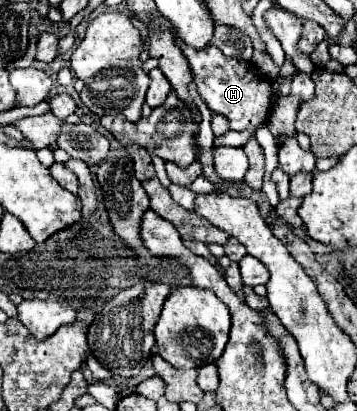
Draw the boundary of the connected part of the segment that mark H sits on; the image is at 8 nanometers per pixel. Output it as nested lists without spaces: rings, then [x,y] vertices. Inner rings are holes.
[[[176,39],[176,45],[182,49],[186,59],[190,61],[198,95],[208,105],[208,109],[216,115],[224,115],[228,119],[232,131],[248,129],[254,137],[256,129],[264,127],[264,123],[268,121],[270,111],[272,111],[274,93],[272,93],[268,79],[262,77],[260,73],[256,73],[252,63],[234,57],[226,57],[222,51],[214,49],[212,45],[208,45],[206,49],[200,49],[200,51],[194,47],[188,47],[186,43],[180,43],[180,39]]]

